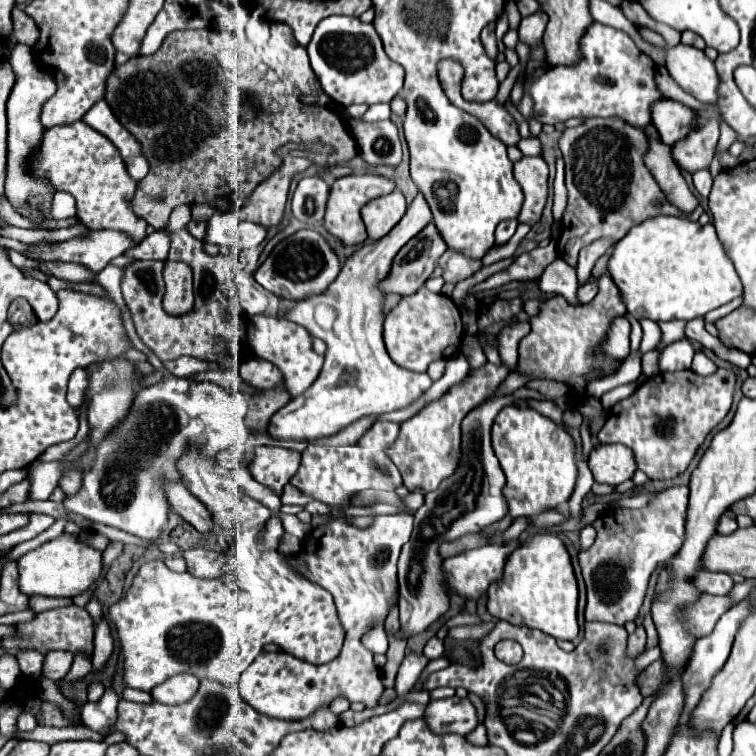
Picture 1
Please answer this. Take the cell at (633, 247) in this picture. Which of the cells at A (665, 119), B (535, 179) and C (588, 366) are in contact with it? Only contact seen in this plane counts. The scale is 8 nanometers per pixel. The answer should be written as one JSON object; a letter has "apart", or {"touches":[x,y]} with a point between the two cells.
{"A":"apart","B":"apart","C":{"touches":[618,289]}}

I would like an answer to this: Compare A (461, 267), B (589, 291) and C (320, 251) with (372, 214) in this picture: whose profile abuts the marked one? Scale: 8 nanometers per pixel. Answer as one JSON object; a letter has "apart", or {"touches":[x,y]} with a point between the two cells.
{"A":"apart","B":"apart","C":"apart"}

